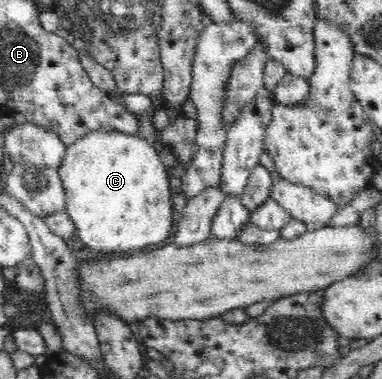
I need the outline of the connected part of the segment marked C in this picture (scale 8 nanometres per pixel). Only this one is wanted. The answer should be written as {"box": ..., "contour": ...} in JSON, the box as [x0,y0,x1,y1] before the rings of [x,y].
{"box":[58,131,173,254],"contour":[[[91,131],[67,147],[58,175],[64,188],[64,208],[74,223],[79,240],[85,244],[85,254],[91,248],[103,252],[127,252],[145,248],[147,244],[157,246],[171,234],[173,204],[168,170],[160,158],[155,148],[138,134],[119,131]]]}

